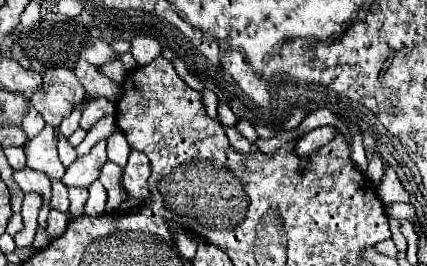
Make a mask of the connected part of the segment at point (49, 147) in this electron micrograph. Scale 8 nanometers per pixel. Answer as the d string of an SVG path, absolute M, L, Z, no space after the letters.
M46 126L34 140L30 140L30 144L26 144L24 152L28 158L28 166L32 170L46 174L50 180L62 180L66 168L62 166L58 158L58 150L54 142L54 128Z

